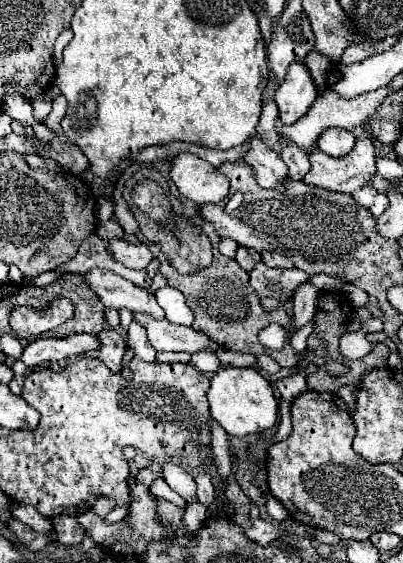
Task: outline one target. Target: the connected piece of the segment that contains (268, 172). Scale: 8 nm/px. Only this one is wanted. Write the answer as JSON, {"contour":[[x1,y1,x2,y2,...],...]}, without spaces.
{"contour":[[257,135,249,139,249,149,245,151,243,161,253,167,261,187,283,191,283,187,279,183,283,177,287,177,287,167,283,165,281,157,273,149,267,149,259,141]]}

